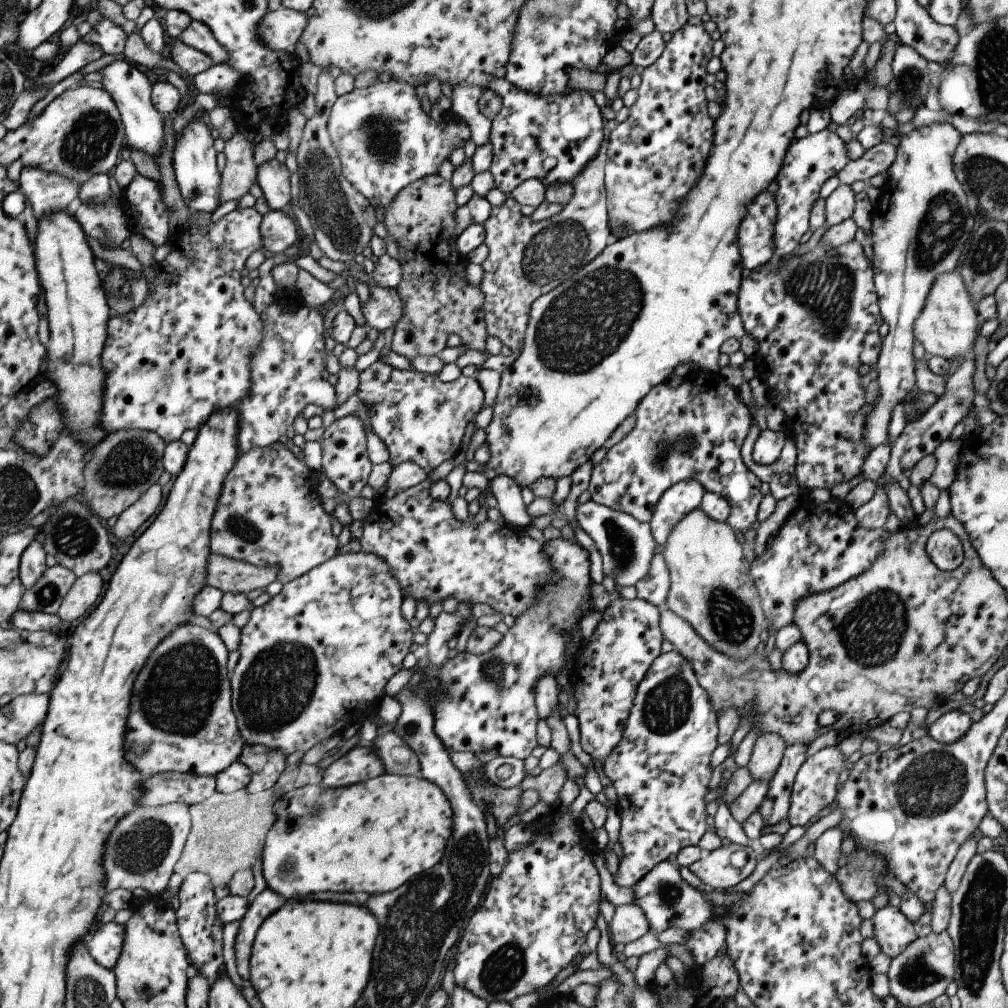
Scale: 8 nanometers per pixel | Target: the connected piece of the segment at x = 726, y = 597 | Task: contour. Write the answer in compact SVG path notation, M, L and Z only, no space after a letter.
M693 508L677 522L677 526L671 530L667 542L662 546L661 556L669 570L670 581L669 594L665 598L667 609L683 618L697 636L719 654L739 660L749 658L760 642L759 634L767 627L767 621L763 618L759 596L748 572L750 562L744 558L743 550L735 540L732 529L726 522L715 522L699 508Z

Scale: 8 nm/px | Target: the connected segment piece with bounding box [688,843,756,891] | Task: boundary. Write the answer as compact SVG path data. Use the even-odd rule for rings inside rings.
M730 843L726 846L719 846L710 852L704 852L703 856L693 862L688 869L701 883L711 886L714 890L724 891L745 880L755 865L755 854L750 847ZM736 850L744 852L747 856L747 862L743 868L733 868L729 864L729 856Z

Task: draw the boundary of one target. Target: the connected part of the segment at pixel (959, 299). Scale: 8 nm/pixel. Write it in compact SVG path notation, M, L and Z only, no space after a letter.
M957 269L935 276L929 288L929 294L925 296L925 304L913 322L914 340L921 344L926 356L941 356L949 362L953 358L964 358L965 360L971 356L971 346L975 342L975 336L979 336L977 330L980 324L975 307L976 304L971 302L971 296L965 290Z

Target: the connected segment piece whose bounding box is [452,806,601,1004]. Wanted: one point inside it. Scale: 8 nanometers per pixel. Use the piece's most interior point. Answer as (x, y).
(533, 918)

